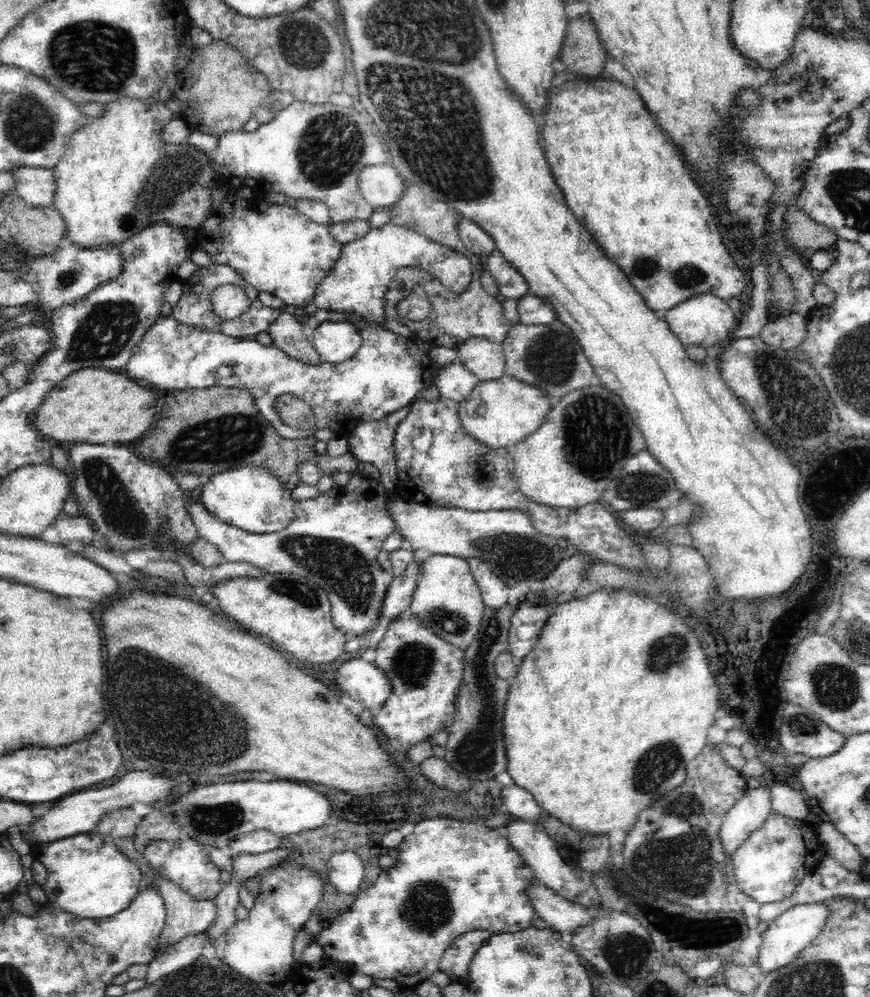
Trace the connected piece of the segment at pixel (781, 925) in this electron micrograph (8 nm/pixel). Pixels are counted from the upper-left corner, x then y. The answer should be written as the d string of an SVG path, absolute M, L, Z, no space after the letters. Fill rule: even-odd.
M825 901L816 904L796 904L776 917L774 922L763 932L762 946L756 958L756 968L760 974L766 974L790 964L804 950L804 947L811 943L811 940L823 929L825 920L828 918L829 910Z

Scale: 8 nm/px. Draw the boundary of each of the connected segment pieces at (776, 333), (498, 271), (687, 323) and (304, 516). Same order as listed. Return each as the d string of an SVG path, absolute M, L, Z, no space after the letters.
M790 313L779 319L769 320L762 327L759 338L764 341L764 344L792 351L805 342L807 328L807 316Z
M498 249L483 258L485 271L490 272L498 285L498 291L504 298L520 300L529 293L527 281L521 276L515 265L508 262Z
M700 293L698 296L688 297L688 300L680 301L680 304L670 308L665 314L665 321L672 333L679 337L680 343L688 346L700 346L709 349L712 346L722 344L736 329L738 322L732 308L723 298L710 293Z
M357 468L345 488L335 485L325 494L298 502L296 517L280 532L253 533L226 524L196 501L196 493L187 502L187 514L199 537L213 544L223 560L247 562L266 573L292 573L318 583L328 593L336 627L354 636L376 628L381 602L393 579L377 557L384 540L396 531L387 512L387 502L395 494Z

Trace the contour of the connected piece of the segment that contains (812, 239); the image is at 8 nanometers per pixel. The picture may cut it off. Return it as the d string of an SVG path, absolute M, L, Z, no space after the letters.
M796 205L788 208L788 212L784 214L784 223L784 239L796 247L804 247L811 252L821 251L834 246L837 241L834 229L812 220Z

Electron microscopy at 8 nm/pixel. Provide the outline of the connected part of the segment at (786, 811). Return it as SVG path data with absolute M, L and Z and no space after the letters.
M776 784L770 790L770 806L772 811L787 818L805 819L810 812L805 798L802 798L803 792L796 792L786 784Z

